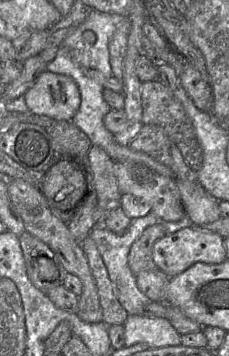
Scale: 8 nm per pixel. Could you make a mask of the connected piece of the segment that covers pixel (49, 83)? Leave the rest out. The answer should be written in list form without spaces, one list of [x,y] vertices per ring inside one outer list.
[[[45,70],[24,95],[31,113],[46,115],[57,122],[69,122],[80,108],[81,94],[75,80]]]

